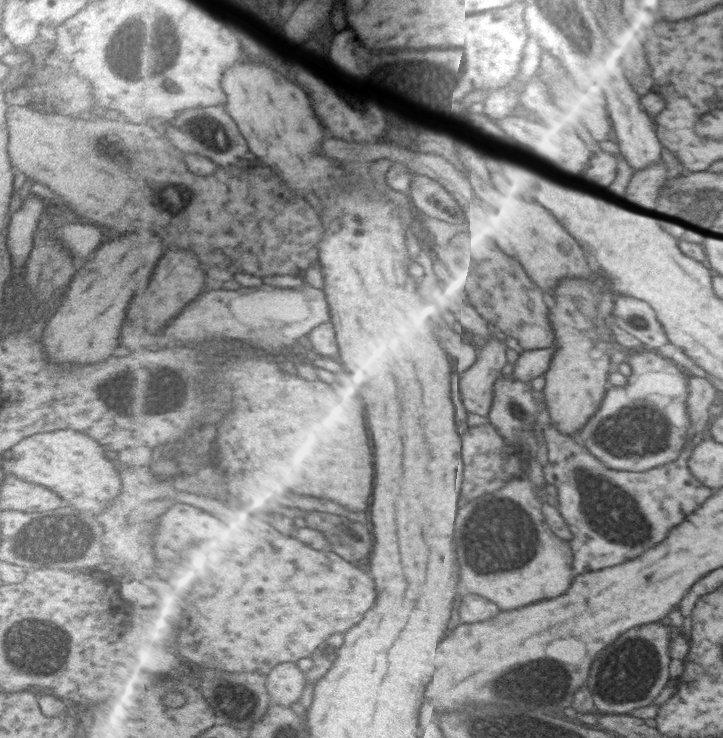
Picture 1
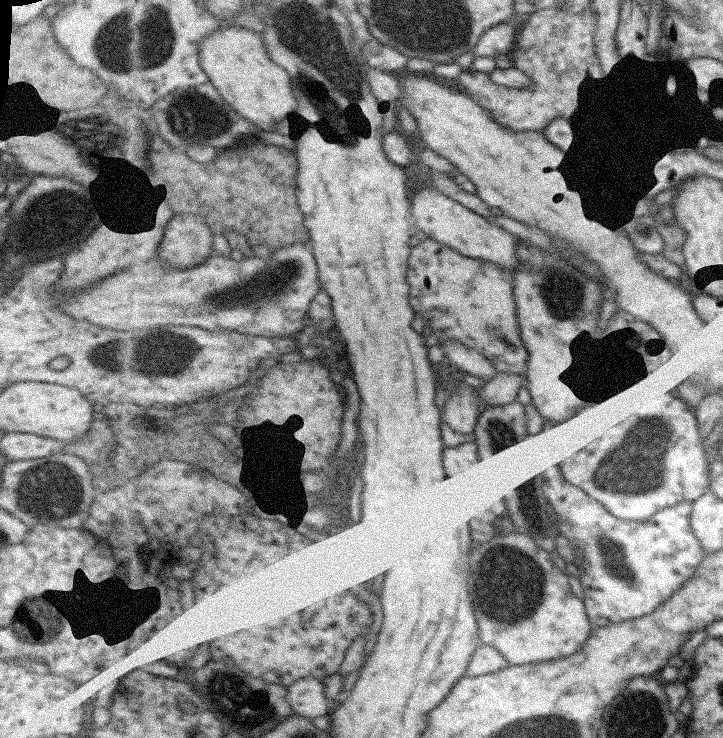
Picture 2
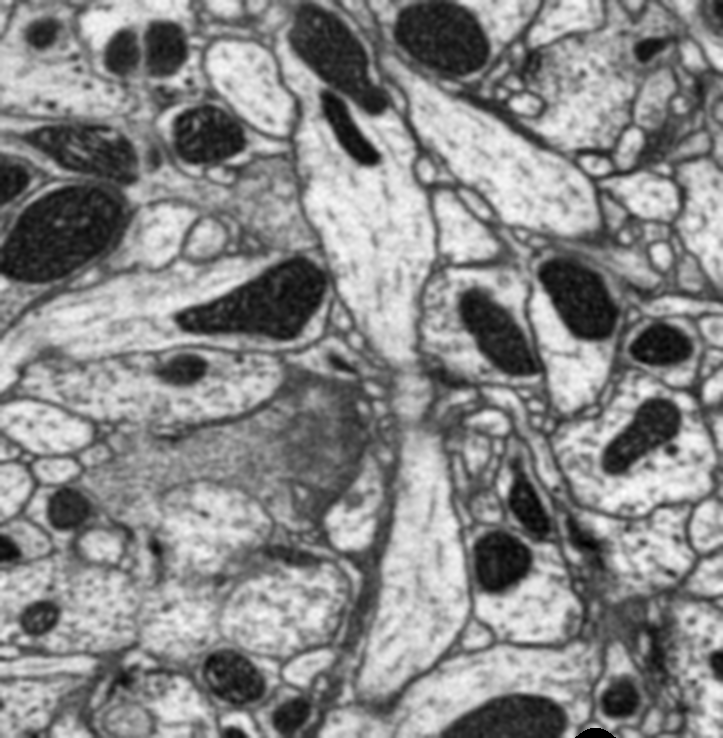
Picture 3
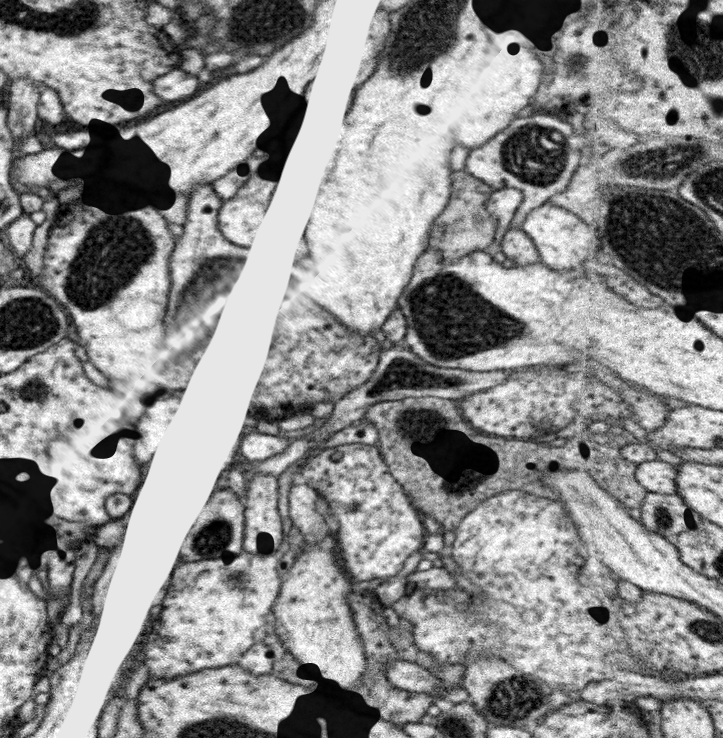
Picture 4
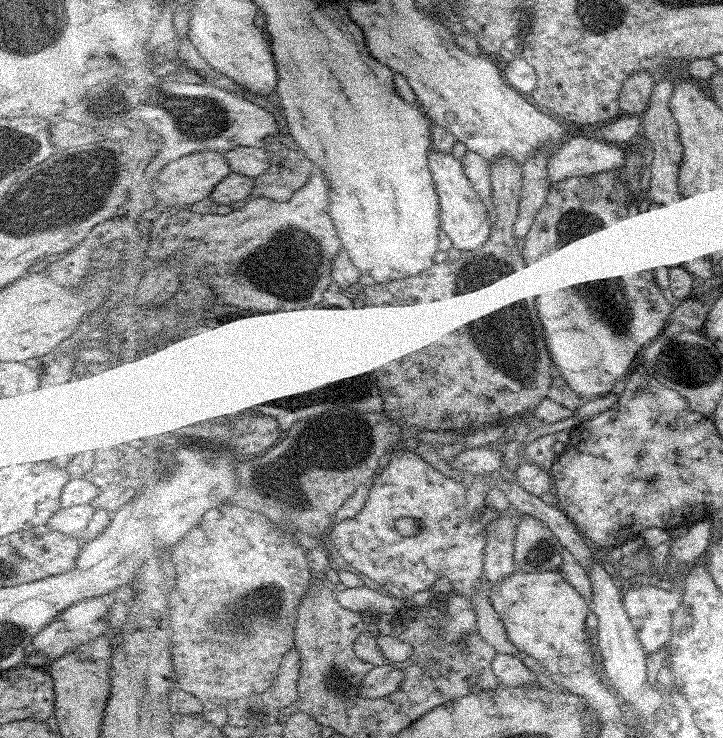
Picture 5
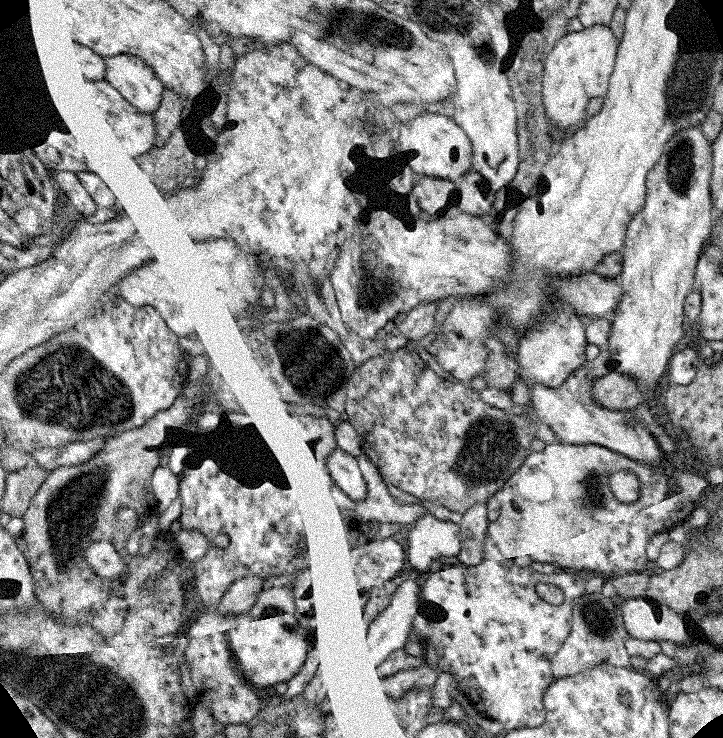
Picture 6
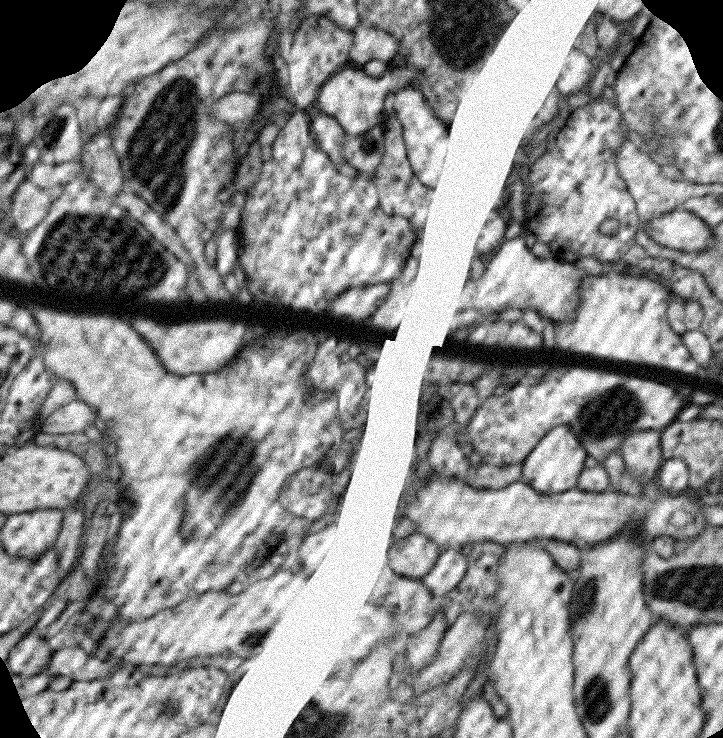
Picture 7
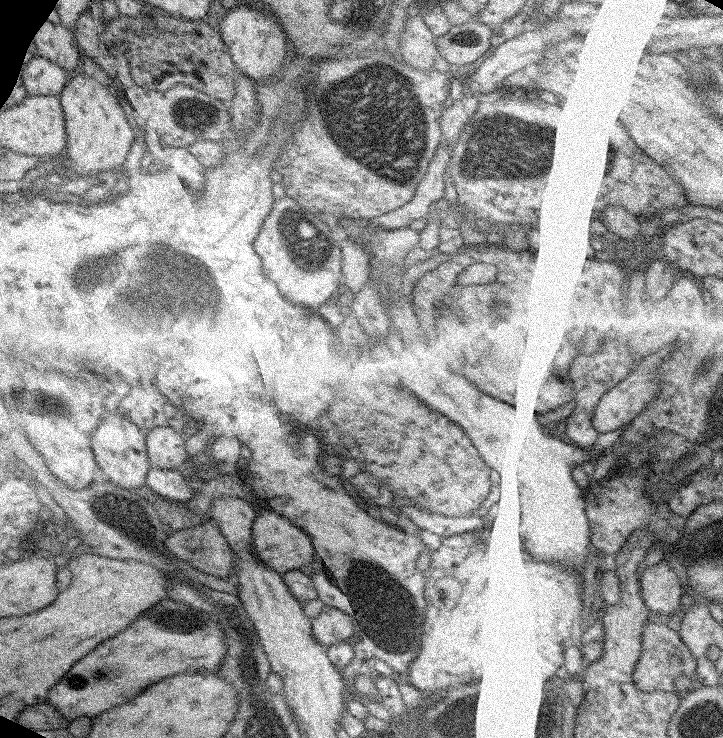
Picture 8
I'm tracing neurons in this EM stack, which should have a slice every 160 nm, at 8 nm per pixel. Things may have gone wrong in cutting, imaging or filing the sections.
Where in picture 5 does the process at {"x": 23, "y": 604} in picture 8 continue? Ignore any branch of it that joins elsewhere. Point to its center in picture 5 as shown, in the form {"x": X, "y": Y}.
{"x": 222, "y": 24}

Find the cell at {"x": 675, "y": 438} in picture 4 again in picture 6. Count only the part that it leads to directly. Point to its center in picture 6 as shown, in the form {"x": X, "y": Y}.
{"x": 131, "y": 77}

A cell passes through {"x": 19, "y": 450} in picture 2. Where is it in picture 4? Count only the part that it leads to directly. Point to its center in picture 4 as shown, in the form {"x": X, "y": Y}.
{"x": 658, "y": 477}

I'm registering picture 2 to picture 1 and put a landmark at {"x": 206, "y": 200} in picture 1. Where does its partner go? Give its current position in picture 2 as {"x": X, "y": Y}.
{"x": 199, "y": 179}

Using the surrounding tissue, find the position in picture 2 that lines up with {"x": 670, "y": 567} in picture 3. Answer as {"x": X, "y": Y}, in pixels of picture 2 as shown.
{"x": 680, "y": 583}

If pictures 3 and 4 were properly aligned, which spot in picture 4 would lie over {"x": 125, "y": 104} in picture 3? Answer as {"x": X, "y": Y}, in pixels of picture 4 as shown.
{"x": 612, "y": 121}

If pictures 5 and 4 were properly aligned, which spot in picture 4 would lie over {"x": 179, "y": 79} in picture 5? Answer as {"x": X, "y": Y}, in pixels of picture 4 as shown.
{"x": 556, "y": 111}

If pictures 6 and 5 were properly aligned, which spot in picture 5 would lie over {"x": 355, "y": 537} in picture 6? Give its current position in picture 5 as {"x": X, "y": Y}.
{"x": 513, "y": 493}

